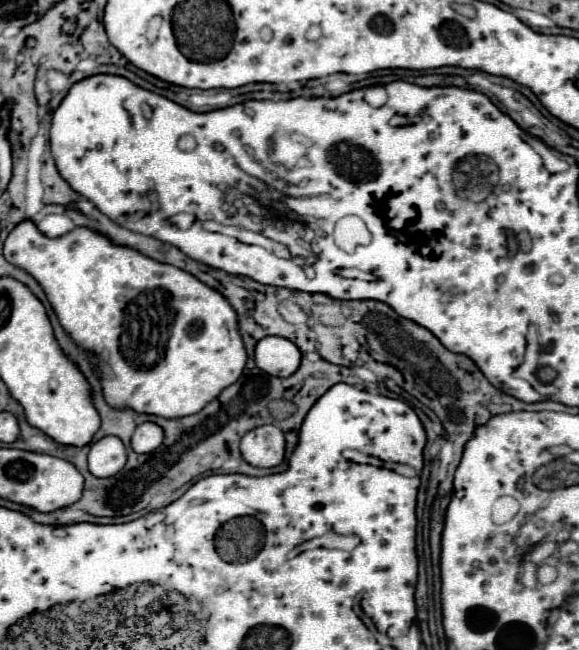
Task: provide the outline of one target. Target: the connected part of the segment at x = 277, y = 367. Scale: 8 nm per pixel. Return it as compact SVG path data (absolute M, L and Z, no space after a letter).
M266 336L256 344L256 366L270 376L292 376L302 360L298 346L280 336Z

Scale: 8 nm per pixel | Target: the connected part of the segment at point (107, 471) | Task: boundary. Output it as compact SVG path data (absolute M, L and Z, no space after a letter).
M104 436L92 444L88 454L88 468L94 476L106 478L120 472L126 464L126 448L118 436Z

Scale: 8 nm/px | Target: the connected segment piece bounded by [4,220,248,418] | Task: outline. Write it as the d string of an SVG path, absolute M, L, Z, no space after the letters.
M24 220L20 222L6 238L4 242L4 256L10 264L30 272L38 282L40 286L44 288L60 324L64 326L64 330L76 340L76 344L80 344L84 350L90 350L94 352L94 358L92 358L92 364L94 364L94 370L96 374L100 376L100 382L102 382L102 388L104 388L104 396L106 396L106 402L112 406L112 408L134 408L136 412L146 412L146 414L156 414L156 416L162 416L162 418L182 418L182 416L190 416L190 414L196 414L200 412L206 404L210 404L224 388L228 388L230 384L234 384L234 380L238 380L238 376L242 374L244 366L246 366L246 350L244 350L244 342L242 342L242 336L238 332L238 314L234 312L234 308L230 306L230 302L214 288L206 286L204 282L200 282L196 276L172 266L172 264L162 264L162 262L156 262L154 258L148 258L144 256L142 252L130 248L130 246L120 246L120 244L114 244L112 240L108 240L104 234L100 232L94 232L90 228L84 228L84 226L76 226L74 230L70 230L68 234L64 236L58 236L58 238L48 238L46 234L42 234L36 224L32 220Z

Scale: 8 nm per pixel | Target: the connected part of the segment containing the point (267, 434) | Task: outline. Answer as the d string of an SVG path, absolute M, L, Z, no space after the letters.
M258 426L250 430L242 442L242 458L258 468L272 468L284 460L284 434L276 426Z

